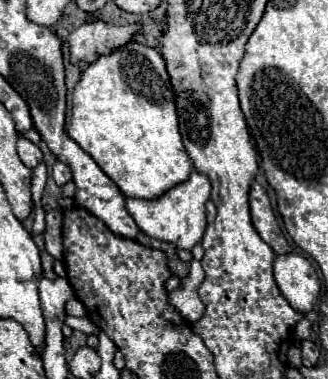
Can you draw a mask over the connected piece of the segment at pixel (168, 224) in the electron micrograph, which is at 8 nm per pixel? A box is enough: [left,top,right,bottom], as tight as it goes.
[125,170,211,250]

